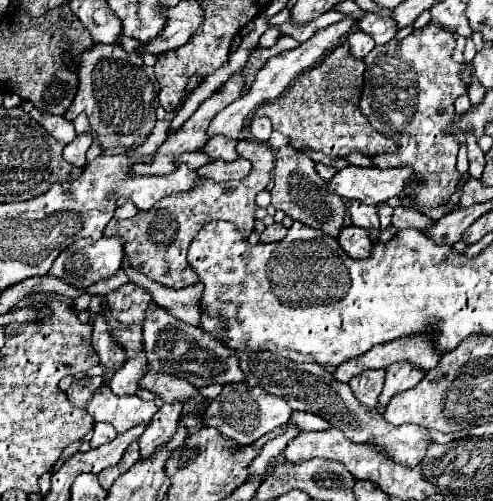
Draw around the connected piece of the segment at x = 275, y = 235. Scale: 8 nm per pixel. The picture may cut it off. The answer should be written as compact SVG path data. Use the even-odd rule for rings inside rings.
M273 223L273 225L265 227L265 231L261 233L261 243L281 241L285 235L287 235L287 227L283 223Z

